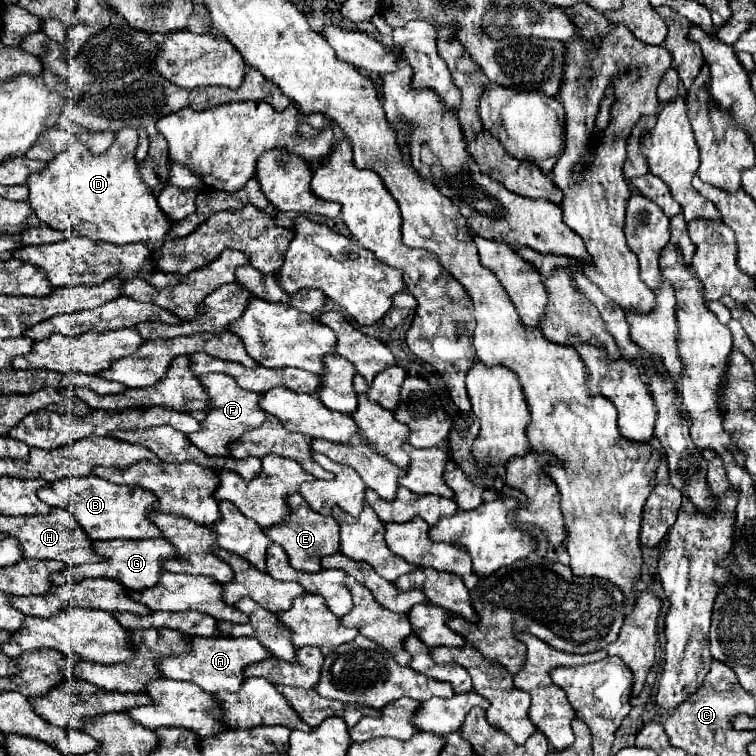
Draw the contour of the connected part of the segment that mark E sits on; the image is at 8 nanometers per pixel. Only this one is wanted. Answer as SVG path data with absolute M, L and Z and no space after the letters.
M291 493L291 497L287 497L287 507L291 511L287 521L281 521L279 525L265 529L265 533L273 543L285 549L293 569L299 569L305 573L317 573L321 569L319 557L339 551L339 525L335 523L333 517L323 517L311 511L299 493Z

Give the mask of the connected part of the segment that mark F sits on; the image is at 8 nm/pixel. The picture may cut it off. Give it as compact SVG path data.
M207 373L199 377L201 385L205 387L207 395L209 395L209 411L207 417L201 423L201 431L199 433L187 433L187 439L201 449L203 453L209 455L229 455L227 445L235 439L239 439L247 429L257 429L263 419L265 419L265 411L259 409L259 393L241 389L233 377L227 377L225 373Z

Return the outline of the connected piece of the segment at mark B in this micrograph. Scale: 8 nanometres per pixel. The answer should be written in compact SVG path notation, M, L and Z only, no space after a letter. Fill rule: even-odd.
M89 475L89 477L63 477L55 483L51 483L45 489L39 489L39 499L51 507L61 507L75 517L79 527L89 539L147 539L147 537L161 537L159 529L147 521L147 513L151 513L151 493L145 489L139 489L137 485L115 485L111 481L105 481L101 477Z

